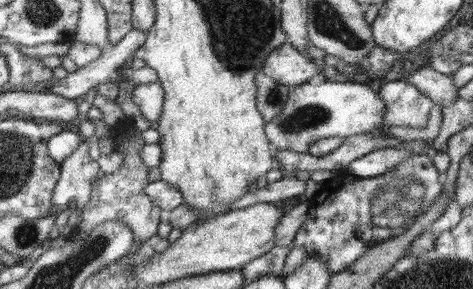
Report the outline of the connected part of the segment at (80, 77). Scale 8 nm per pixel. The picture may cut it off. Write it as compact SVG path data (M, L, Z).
M134 29L116 46L109 46L103 51L96 61L80 67L74 73L68 73L67 77L51 83L51 87L48 90L43 88L43 91L75 100L99 84L114 83L119 78L120 67L128 63L130 56L134 55L145 41L146 33Z

